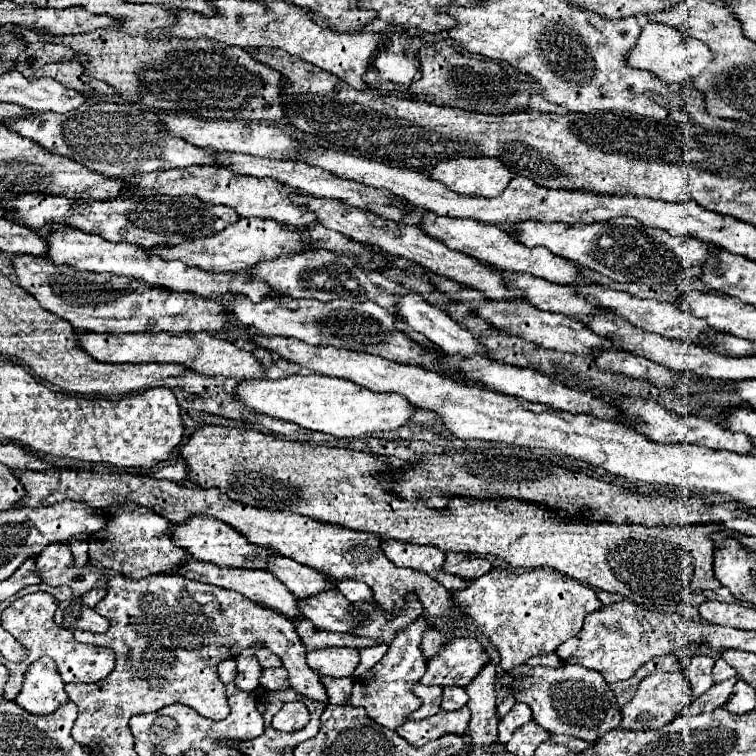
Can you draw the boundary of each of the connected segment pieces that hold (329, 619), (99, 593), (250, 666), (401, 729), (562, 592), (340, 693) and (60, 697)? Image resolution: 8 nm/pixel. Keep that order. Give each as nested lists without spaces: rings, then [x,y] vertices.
[[[338,588],[324,590],[310,598],[302,598],[300,614],[308,618],[318,630],[328,632],[350,632],[352,626],[362,618],[358,612],[350,612],[350,602],[342,596]]]
[[[92,588],[90,592],[86,592],[86,594],[82,596],[82,600],[84,600],[90,608],[94,608],[94,606],[104,598],[104,594],[106,594],[104,588]]]
[[[256,644],[256,646],[250,646],[246,650],[240,652],[240,656],[236,658],[236,664],[238,664],[238,676],[236,676],[236,686],[244,692],[252,692],[258,688],[258,680],[260,680],[260,674],[262,674],[262,666],[258,664],[258,658],[256,658],[256,652],[262,648],[264,644]]]
[[[468,706],[456,712],[440,710],[440,714],[434,714],[432,718],[404,722],[402,726],[398,726],[398,734],[412,746],[424,746],[426,742],[436,740],[444,734],[466,734],[468,720],[470,720]]]
[[[548,566],[532,568],[520,574],[512,570],[492,568],[468,588],[456,590],[450,632],[442,634],[436,624],[428,626],[422,636],[420,648],[424,658],[430,660],[452,636],[462,632],[480,632],[488,636],[488,640],[500,654],[500,668],[512,670],[514,666],[524,664],[530,656],[554,652],[562,642],[576,636],[582,630],[586,614],[600,610],[600,606],[604,604],[598,600],[592,588]]]
[[[320,676],[320,682],[326,688],[330,704],[346,704],[348,694],[352,692],[352,682],[354,682],[352,678],[328,678],[328,676]]]
[[[48,656],[36,660],[26,676],[22,692],[16,702],[30,714],[50,716],[60,706],[68,702],[68,694],[64,692],[64,680],[56,670],[56,662]]]

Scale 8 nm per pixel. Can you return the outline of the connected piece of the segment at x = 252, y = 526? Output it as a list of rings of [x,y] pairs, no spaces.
[[[22,470],[20,482],[26,490],[26,496],[18,502],[30,508],[36,506],[50,506],[64,500],[84,502],[90,508],[106,508],[110,504],[122,504],[122,502],[136,502],[146,506],[148,510],[164,516],[170,522],[182,522],[188,516],[212,516],[234,530],[238,530],[242,536],[248,538],[250,544],[264,546],[274,550],[280,556],[292,558],[304,566],[310,566],[318,572],[328,574],[336,582],[340,580],[360,580],[366,582],[372,592],[374,600],[384,606],[388,612],[400,612],[404,608],[404,594],[408,590],[416,590],[424,612],[438,618],[448,618],[448,610],[452,610],[452,594],[444,590],[436,580],[432,580],[424,572],[398,568],[380,550],[380,540],[374,534],[368,532],[354,532],[342,526],[318,522],[314,518],[306,518],[298,512],[286,512],[286,510],[260,510],[254,506],[244,506],[240,502],[230,500],[222,490],[218,488],[190,488],[182,486],[170,480],[156,480],[150,476],[138,476],[138,474],[98,474],[98,472],[84,472],[84,470],[46,470],[46,472],[32,472]]]

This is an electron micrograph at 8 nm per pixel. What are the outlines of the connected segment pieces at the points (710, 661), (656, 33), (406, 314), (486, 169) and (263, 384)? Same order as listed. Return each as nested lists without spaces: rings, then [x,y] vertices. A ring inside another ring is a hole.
[[[698,654],[692,658],[690,666],[688,666],[688,676],[690,676],[690,684],[694,698],[698,698],[700,694],[704,694],[714,682],[712,682],[712,666],[714,666],[714,658]]]
[[[648,22],[642,26],[640,38],[632,46],[632,50],[626,54],[626,62],[630,68],[648,70],[650,74],[658,76],[660,80],[668,84],[682,84],[684,78],[700,74],[708,66],[708,62],[712,62],[712,54],[700,42],[684,38],[676,28],[670,28],[666,24]]]
[[[414,292],[400,298],[398,314],[410,328],[426,334],[426,338],[444,354],[460,354],[464,358],[486,354],[486,348],[468,330],[452,322],[442,310],[436,310]]]
[[[454,158],[440,162],[432,178],[464,196],[498,196],[512,180],[510,170],[496,158]]]
[[[308,374],[308,376],[288,376],[284,380],[256,380],[240,382],[236,386],[238,396],[248,408],[268,414],[272,418],[294,422],[306,430],[326,432],[336,438],[360,438],[374,432],[388,432],[404,426],[416,406],[410,404],[400,394],[372,392],[344,378]]]

